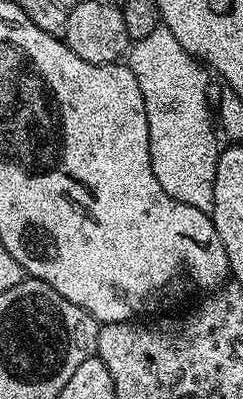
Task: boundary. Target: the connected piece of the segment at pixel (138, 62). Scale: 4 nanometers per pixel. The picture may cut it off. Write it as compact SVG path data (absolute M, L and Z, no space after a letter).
M163 24L154 28L150 36L131 43L126 64L134 72L138 88L142 88L150 140L150 164L154 168L154 176L158 176L158 184L162 184L174 200L182 200L182 204L190 204L205 212L211 211L222 142L214 129L213 115L212 118L208 115L205 67L199 58L186 52L186 48L174 40L174 32Z

